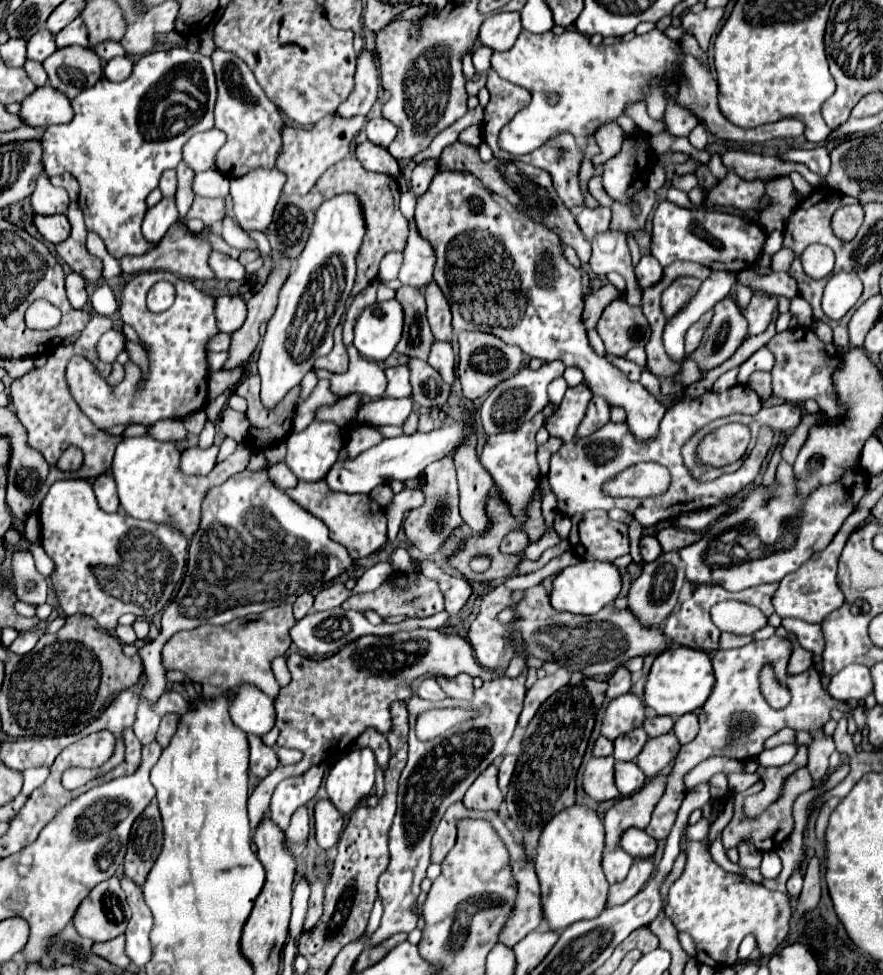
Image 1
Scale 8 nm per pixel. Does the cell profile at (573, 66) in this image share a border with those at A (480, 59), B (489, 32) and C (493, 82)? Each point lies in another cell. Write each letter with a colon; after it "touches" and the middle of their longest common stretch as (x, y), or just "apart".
A: touches (490, 58)
B: touches (511, 46)
C: touches (516, 113)

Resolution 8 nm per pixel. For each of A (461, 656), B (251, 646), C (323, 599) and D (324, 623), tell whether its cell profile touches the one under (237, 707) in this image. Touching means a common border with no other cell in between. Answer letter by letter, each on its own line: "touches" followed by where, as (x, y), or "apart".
A: touches (275, 712)
B: touches (256, 688)
C: apart
D: apart

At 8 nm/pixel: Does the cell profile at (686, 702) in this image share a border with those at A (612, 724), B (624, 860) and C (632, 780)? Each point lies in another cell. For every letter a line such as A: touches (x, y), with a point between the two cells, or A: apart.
A: touches (644, 704)
B: apart
C: apart

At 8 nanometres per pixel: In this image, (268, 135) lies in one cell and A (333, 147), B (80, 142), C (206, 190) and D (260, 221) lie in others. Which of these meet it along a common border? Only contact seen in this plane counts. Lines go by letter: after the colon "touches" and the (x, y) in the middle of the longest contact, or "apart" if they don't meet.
A: touches (281, 144)
B: touches (216, 91)
C: touches (223, 174)
D: touches (252, 170)

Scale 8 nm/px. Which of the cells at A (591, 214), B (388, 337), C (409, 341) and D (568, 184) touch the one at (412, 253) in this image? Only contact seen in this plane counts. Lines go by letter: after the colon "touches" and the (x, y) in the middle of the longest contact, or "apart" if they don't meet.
A: apart
B: apart
C: touches (416, 287)
D: apart

